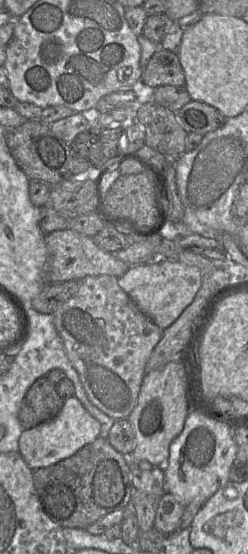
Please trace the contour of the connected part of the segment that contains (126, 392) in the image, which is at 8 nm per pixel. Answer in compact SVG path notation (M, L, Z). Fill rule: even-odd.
M112 275L81 279L77 293L54 311L53 318L90 402L115 420L128 418L137 404L148 359L164 330L138 308Z

